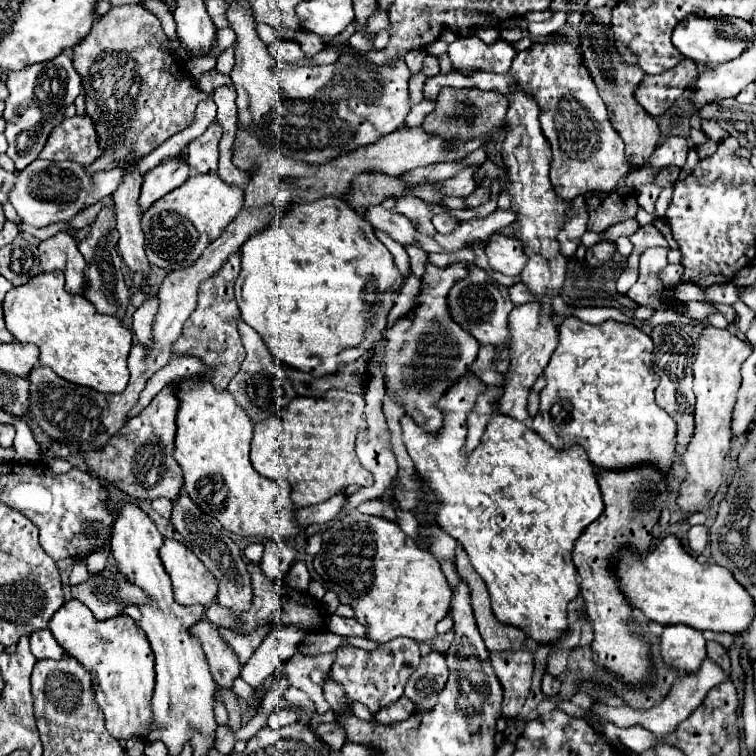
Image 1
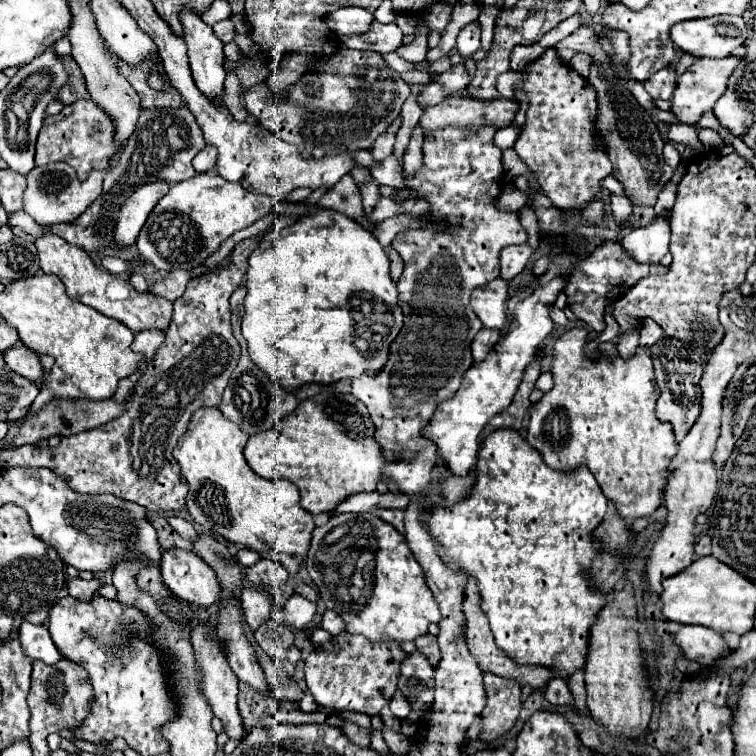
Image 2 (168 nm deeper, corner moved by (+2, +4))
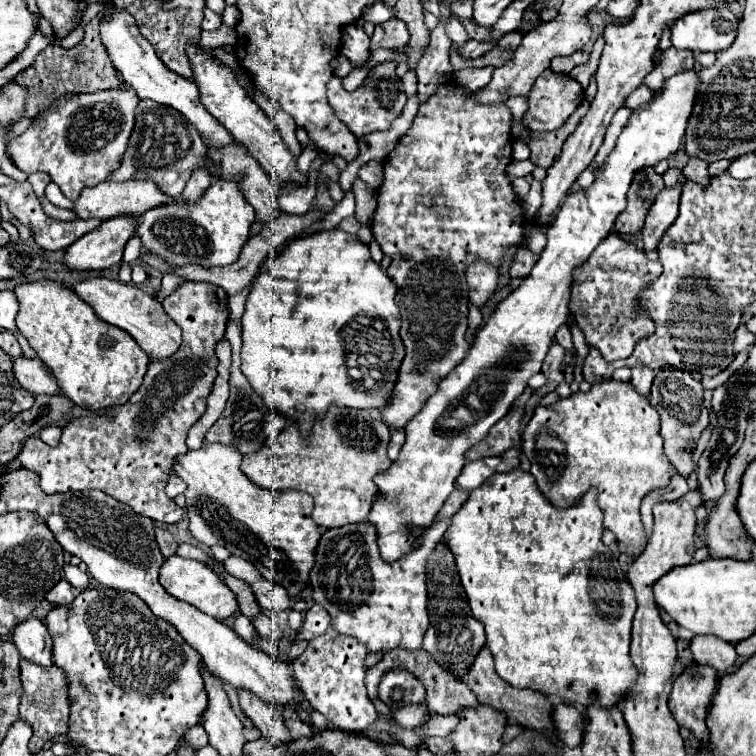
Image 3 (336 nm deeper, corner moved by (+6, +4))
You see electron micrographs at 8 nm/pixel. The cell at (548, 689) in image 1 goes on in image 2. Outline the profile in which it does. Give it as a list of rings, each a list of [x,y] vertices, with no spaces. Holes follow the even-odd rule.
[[[559,676],[551,678],[549,684],[545,686],[545,698],[551,702],[551,704],[573,704],[573,698],[571,698],[571,692],[567,688],[567,682]]]

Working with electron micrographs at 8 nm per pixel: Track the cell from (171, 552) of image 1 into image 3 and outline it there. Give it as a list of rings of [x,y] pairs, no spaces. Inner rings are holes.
[[[171,556],[163,562],[163,566],[159,570],[159,582],[177,600],[191,604],[197,610],[201,610],[201,612],[205,612],[205,614],[209,614],[217,620],[225,620],[225,618],[233,616],[235,610],[237,610],[235,594],[225,586],[225,582],[211,568],[207,568],[201,562],[187,560],[187,558],[181,558],[181,556]]]

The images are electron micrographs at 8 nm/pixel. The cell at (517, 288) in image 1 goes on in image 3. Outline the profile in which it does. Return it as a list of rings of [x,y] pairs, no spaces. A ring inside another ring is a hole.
[[[567,324],[559,328],[559,332],[555,334],[555,340],[557,340],[557,342],[559,342],[559,344],[565,348],[565,350],[569,350],[569,352],[573,350],[573,342],[571,342],[571,330],[567,328]]]

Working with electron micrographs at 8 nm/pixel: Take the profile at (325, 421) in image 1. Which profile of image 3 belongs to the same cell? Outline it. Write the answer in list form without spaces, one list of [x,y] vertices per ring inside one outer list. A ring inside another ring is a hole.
[[[333,406],[323,420],[313,424],[307,440],[291,424],[279,436],[269,438],[259,452],[243,456],[241,470],[253,484],[271,492],[307,492],[315,500],[313,520],[321,528],[341,528],[367,520],[377,494],[373,476],[391,464],[391,460],[387,462],[387,442],[387,424],[377,412]]]

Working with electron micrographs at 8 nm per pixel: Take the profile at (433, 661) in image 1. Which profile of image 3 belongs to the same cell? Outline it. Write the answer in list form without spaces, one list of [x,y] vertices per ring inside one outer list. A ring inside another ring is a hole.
[[[391,670],[379,682],[377,698],[385,702],[389,708],[399,710],[407,704],[417,704],[425,700],[425,688],[419,678],[409,674],[407,670]]]

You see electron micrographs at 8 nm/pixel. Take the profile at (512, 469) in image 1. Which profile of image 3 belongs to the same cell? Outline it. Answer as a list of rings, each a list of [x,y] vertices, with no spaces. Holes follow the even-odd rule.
[[[515,468],[505,474],[493,474],[487,482],[481,484],[481,488],[473,490],[469,494],[469,500],[461,506],[461,510],[453,516],[453,522],[449,530],[445,532],[445,542],[449,544],[457,570],[461,576],[461,584],[467,592],[469,606],[473,616],[485,626],[487,632],[487,648],[493,654],[497,674],[515,688],[529,688],[535,692],[541,692],[545,696],[559,696],[565,704],[581,704],[583,708],[593,704],[593,696],[597,698],[599,706],[613,706],[625,700],[629,696],[629,688],[633,688],[633,680],[637,680],[637,668],[633,668],[633,662],[629,660],[629,642],[631,642],[631,618],[635,614],[635,592],[621,568],[619,552],[617,548],[607,548],[601,542],[603,532],[603,512],[597,506],[597,490],[589,490],[583,496],[583,504],[577,504],[567,510],[559,510],[551,506],[545,496],[537,490],[535,478],[529,472],[523,472],[521,468]]]

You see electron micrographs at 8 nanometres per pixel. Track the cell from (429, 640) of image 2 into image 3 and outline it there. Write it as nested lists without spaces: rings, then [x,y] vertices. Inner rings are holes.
[[[401,648],[387,652],[387,654],[369,670],[369,676],[367,676],[367,680],[369,680],[369,682],[367,682],[367,692],[369,692],[371,700],[375,702],[375,706],[381,706],[381,702],[377,700],[377,684],[379,684],[379,680],[381,680],[381,676],[383,676],[385,672],[393,670],[393,668],[405,668],[405,670],[413,672],[419,680],[423,680],[423,686],[425,686],[425,690],[427,690],[429,710],[435,712],[435,714],[441,714],[441,716],[445,716],[445,714],[457,714],[457,712],[461,712],[461,710],[465,710],[465,708],[477,708],[477,706],[479,706],[477,698],[473,696],[473,692],[469,692],[469,688],[465,686],[465,682],[453,680],[453,674],[451,674],[449,670],[441,668],[431,656],[427,656],[425,650],[407,652],[407,650],[401,650]]]

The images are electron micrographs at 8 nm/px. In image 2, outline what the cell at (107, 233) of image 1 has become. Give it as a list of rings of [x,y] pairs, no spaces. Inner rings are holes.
[[[187,108],[141,110],[137,132],[129,138],[117,168],[105,174],[101,196],[77,220],[69,224],[55,224],[44,226],[44,228],[51,230],[54,234],[59,234],[69,244],[75,244],[89,254],[109,248],[113,244],[113,228],[117,226],[117,212],[121,210],[121,204],[125,204],[127,196],[137,186],[149,184],[153,180],[165,180],[165,182],[175,184],[175,182],[193,178],[197,172],[191,166],[191,160],[203,146],[205,146],[203,132]]]

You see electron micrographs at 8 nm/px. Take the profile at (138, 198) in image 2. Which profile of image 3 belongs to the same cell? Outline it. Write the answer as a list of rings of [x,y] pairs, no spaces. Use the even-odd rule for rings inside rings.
[[[117,216],[105,220],[99,230],[85,234],[77,244],[69,246],[63,264],[69,270],[105,270],[119,264],[123,258],[123,246],[135,234],[135,216]]]

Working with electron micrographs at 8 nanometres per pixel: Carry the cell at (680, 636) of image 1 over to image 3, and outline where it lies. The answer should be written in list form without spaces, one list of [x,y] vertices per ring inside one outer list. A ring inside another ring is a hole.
[[[695,636],[691,640],[691,652],[697,664],[711,666],[717,672],[725,672],[735,664],[735,646],[715,636]]]

